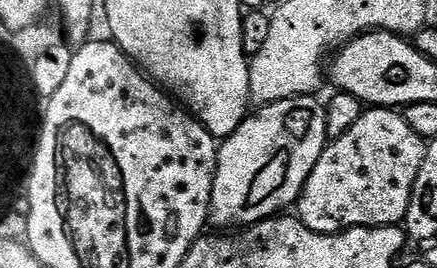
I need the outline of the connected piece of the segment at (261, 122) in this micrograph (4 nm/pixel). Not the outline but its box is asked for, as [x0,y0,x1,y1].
[208,95,329,229]

